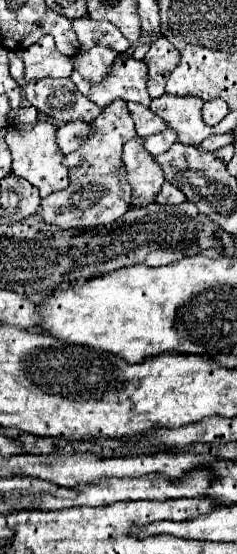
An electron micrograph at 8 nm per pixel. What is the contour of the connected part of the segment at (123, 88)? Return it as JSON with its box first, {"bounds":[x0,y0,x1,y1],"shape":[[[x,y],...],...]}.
{"bounds":[70,54,152,106],"shape":[[[122,54],[116,56],[114,68],[110,70],[110,76],[106,76],[102,84],[86,82],[76,70],[70,74],[70,78],[76,84],[76,88],[98,106],[106,106],[116,98],[150,106],[152,98],[146,90],[146,64],[142,64],[142,60],[136,60],[132,56],[126,58],[128,60],[122,60]]]}

